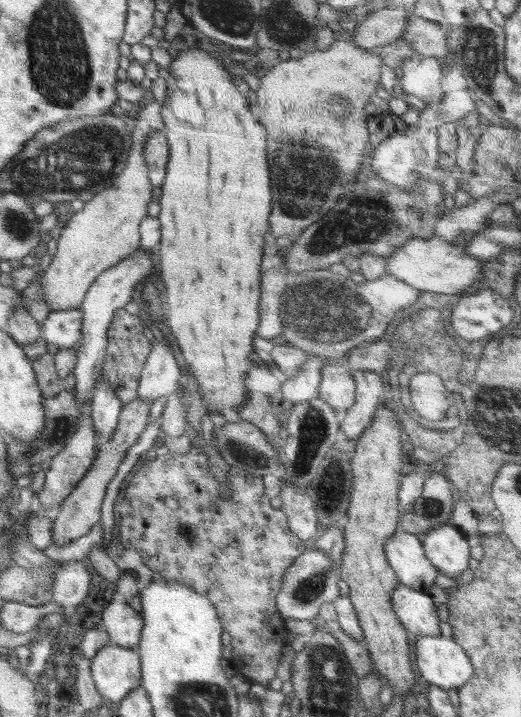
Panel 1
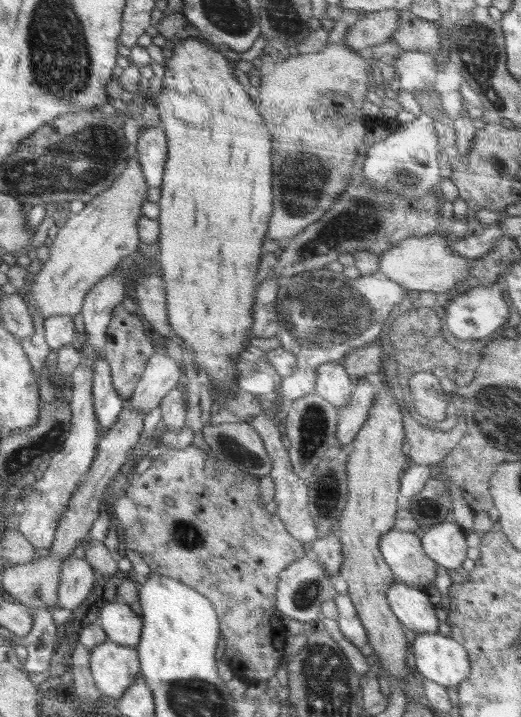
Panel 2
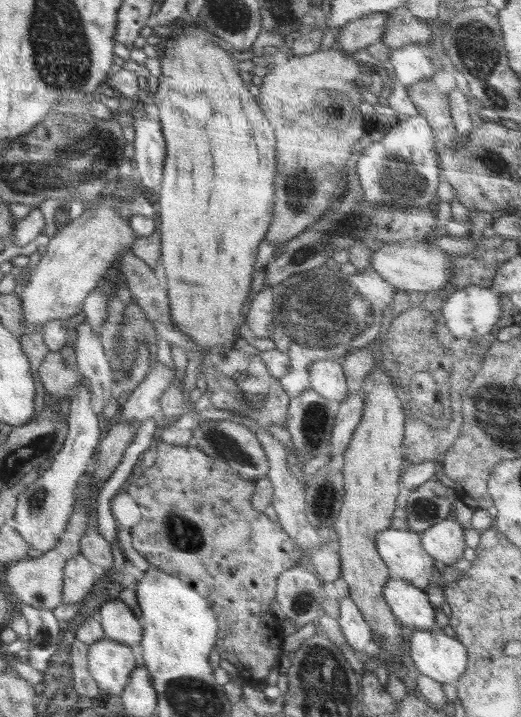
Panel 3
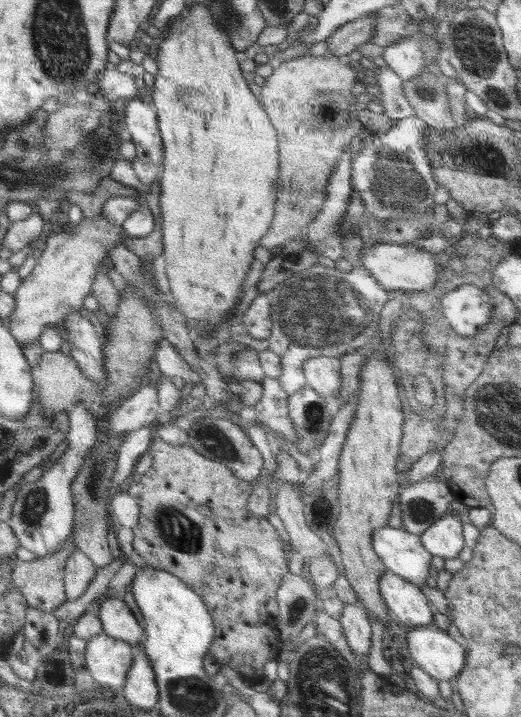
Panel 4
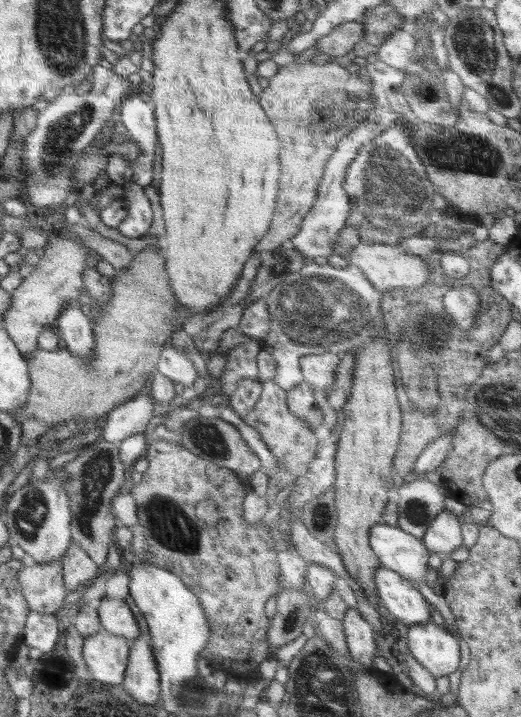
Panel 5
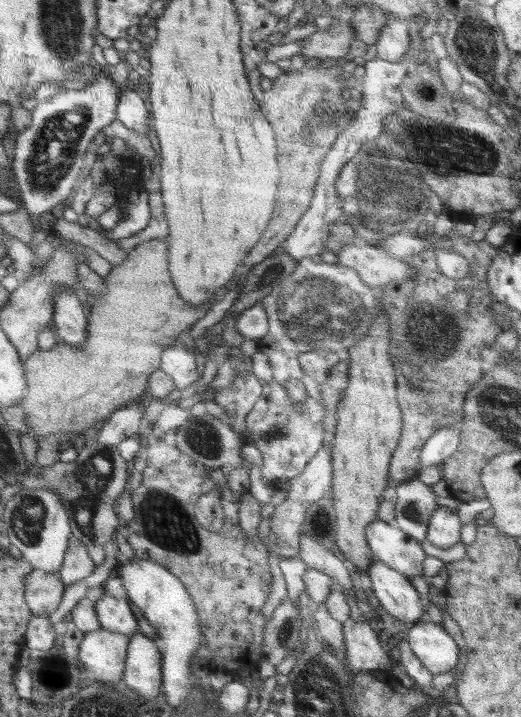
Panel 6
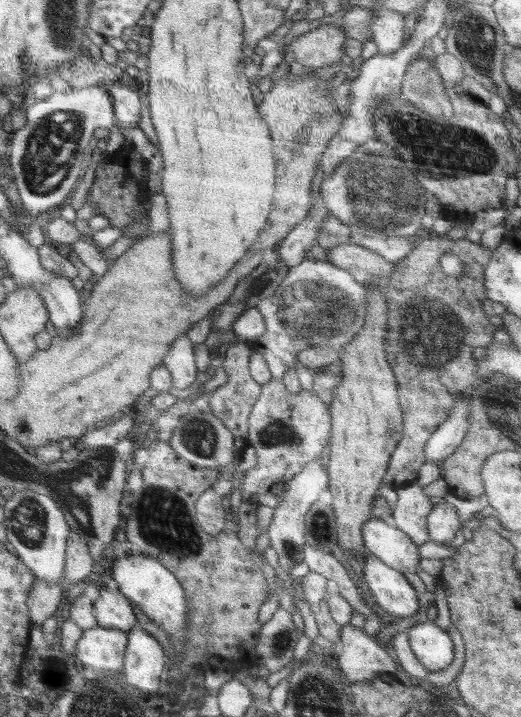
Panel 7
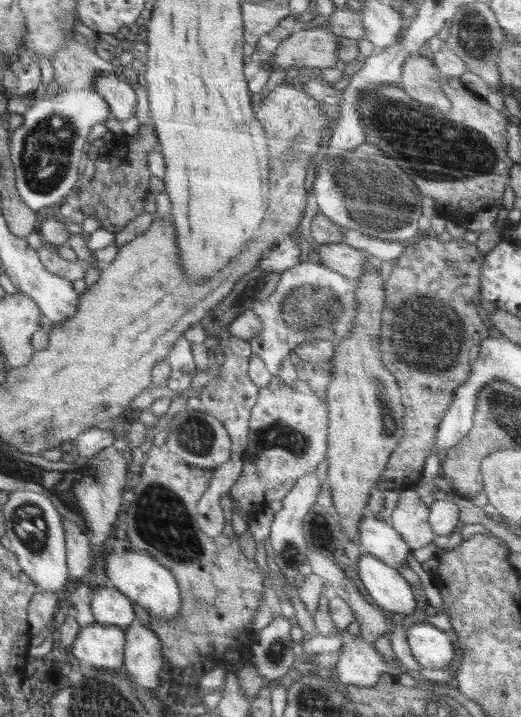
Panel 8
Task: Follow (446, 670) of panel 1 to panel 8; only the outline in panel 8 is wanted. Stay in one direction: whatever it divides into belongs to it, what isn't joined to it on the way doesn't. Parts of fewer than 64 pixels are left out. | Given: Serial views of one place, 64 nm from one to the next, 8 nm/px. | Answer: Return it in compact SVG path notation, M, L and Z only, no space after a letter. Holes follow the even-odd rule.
M427 621L408 627L407 641L414 658L425 668L445 669L454 657L449 632Z

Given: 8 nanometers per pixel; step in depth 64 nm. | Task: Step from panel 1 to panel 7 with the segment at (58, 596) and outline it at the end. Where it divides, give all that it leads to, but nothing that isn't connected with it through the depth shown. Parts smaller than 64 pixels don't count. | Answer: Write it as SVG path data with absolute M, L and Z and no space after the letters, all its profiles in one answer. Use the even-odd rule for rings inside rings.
M70 530L65 550L65 567L62 573L62 583L72 585L86 579L95 560L90 556L87 542L84 542L82 536Z

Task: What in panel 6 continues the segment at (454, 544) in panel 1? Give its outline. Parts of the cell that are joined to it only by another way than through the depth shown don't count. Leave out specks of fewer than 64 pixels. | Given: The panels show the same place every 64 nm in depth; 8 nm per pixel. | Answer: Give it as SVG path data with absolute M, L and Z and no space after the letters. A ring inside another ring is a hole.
M439 506L428 521L426 540L436 548L450 548L460 542L460 528L462 523L456 512Z

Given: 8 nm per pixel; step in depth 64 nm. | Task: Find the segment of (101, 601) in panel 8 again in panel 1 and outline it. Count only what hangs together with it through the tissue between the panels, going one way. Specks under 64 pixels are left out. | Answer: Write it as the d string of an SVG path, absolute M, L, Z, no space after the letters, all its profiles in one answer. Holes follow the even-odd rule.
M120 598L108 604L102 613L102 628L108 633L110 643L122 648L136 648L140 642L144 619Z

